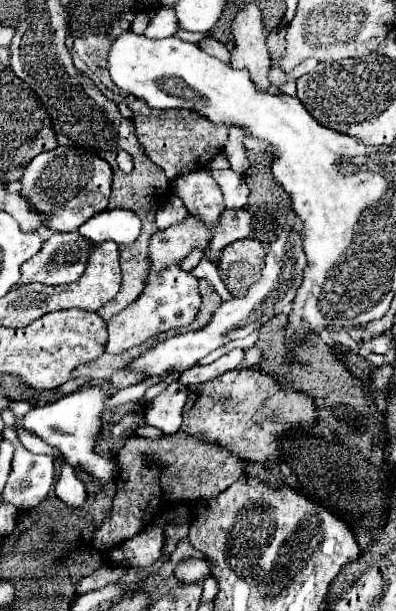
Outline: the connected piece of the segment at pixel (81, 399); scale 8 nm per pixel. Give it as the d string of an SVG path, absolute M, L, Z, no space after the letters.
M117 371L115 375L111 375L109 385L101 387L101 385L91 385L87 389L79 389L75 393L63 395L61 399L57 399L55 403L47 403L43 407L35 407L31 409L25 419L23 425L37 433L43 441L47 441L49 445L55 445L63 457L67 459L69 465L77 467L79 471L83 471L85 475L89 475L91 483L99 489L107 487L109 483L113 483L113 479L119 475L119 465L115 461L109 459L101 459L101 455L95 453L95 445L101 437L101 423L103 423L103 409L105 403L111 399L113 393L127 389L131 385L137 385L141 381L145 381L149 375L147 371Z

